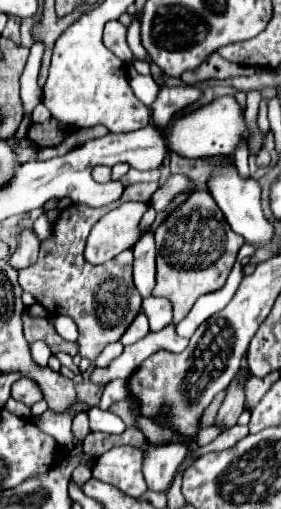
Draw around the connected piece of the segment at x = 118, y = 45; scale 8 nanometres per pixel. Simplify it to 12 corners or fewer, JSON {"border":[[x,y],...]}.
{"border":[[120,21],[104,27],[104,45],[124,63],[132,61],[126,27]]}

